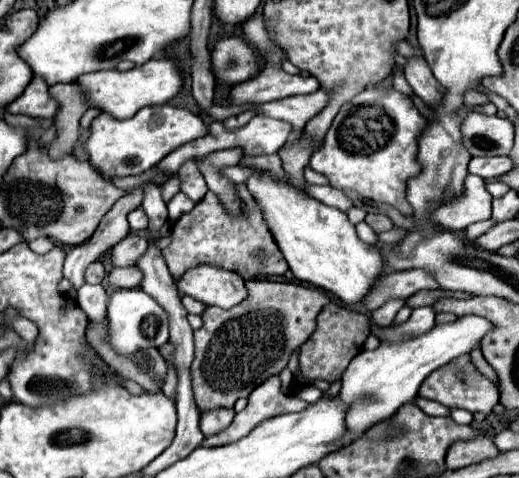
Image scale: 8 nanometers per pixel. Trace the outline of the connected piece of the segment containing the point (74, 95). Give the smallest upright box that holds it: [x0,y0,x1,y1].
[49,82,87,158]

